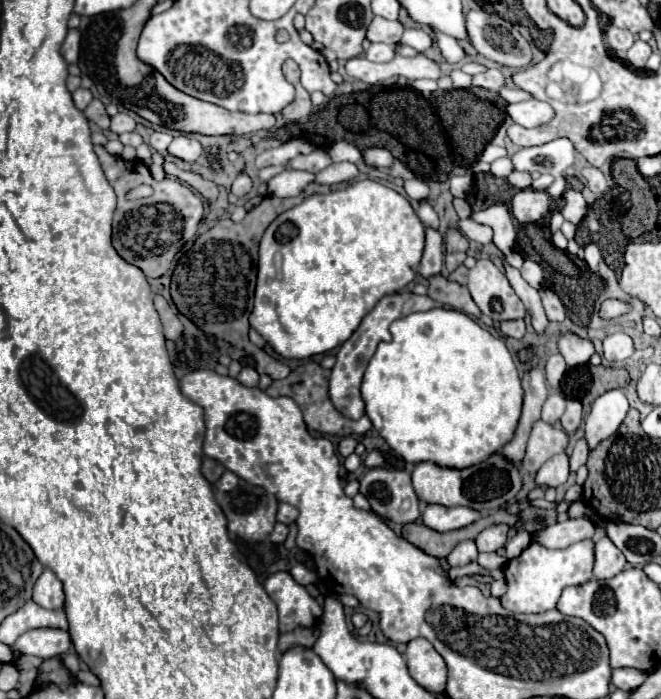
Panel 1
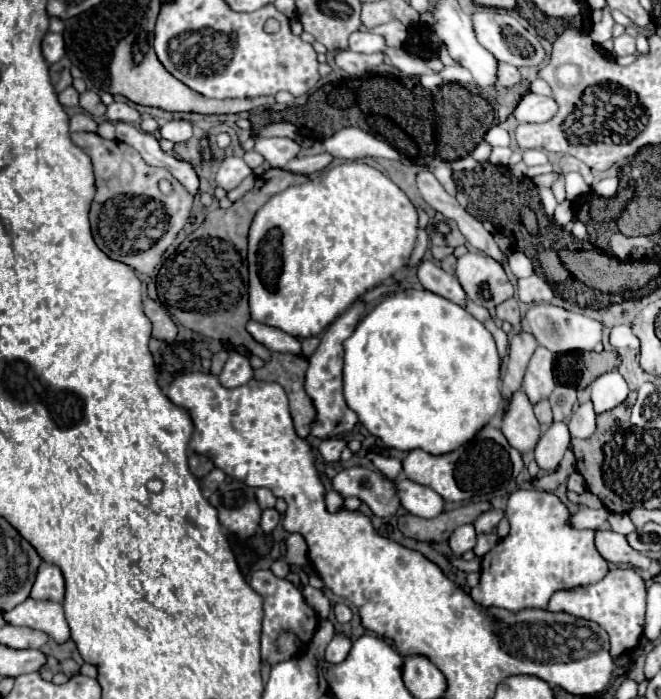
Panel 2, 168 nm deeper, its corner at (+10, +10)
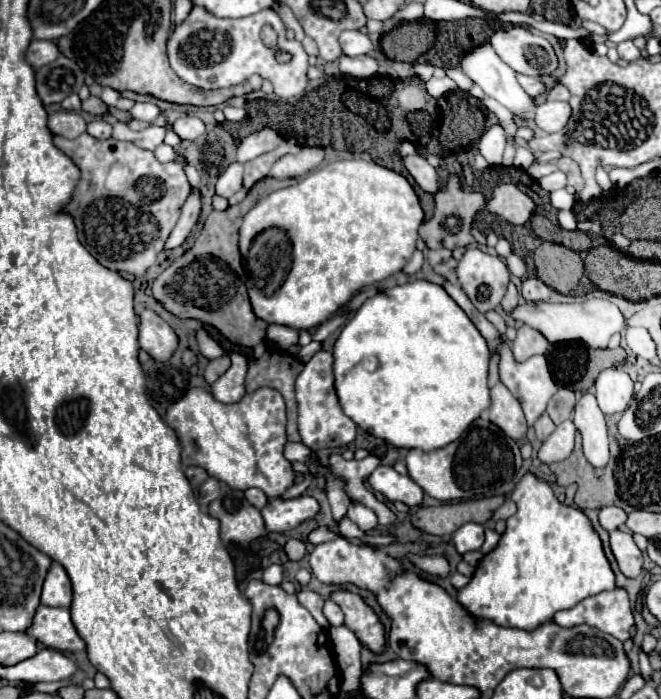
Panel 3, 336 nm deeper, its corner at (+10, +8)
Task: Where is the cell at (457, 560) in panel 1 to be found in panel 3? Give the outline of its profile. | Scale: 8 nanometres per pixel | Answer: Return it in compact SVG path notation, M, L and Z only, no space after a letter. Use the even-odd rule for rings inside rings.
M465 523L453 533L453 545L457 553L467 553L467 551L477 551L483 545L483 525L479 523Z

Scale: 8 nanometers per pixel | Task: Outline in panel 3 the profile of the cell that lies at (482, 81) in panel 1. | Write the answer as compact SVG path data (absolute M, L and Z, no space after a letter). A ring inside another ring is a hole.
M517 75L517 81L519 85L523 87L525 93L529 93L531 97L535 97L537 93L541 93L545 87L541 81L537 81L537 77L525 77L525 75Z

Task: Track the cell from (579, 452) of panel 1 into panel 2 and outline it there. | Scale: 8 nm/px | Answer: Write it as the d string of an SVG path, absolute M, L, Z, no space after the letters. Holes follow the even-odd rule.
M585 401L581 403L571 419L569 419L569 431L571 431L571 437L579 437L579 439L589 439L595 431L597 431L597 415L593 411L593 403L591 401Z

